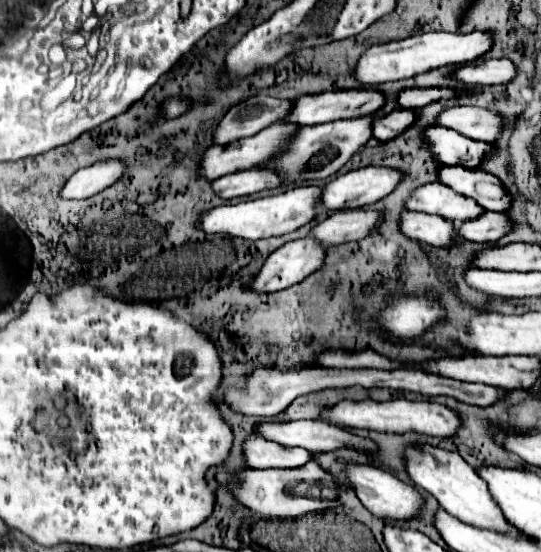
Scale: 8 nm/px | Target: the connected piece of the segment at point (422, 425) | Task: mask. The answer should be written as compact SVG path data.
M344 399L332 407L322 407L320 419L326 423L332 423L342 429L372 429L372 431L394 431L394 433L406 433L416 431L422 435L434 435L434 437L450 437L458 431L458 417L454 411L450 411L446 405L438 403L426 403L426 401L374 401L374 399L362 399L362 401L350 401Z

